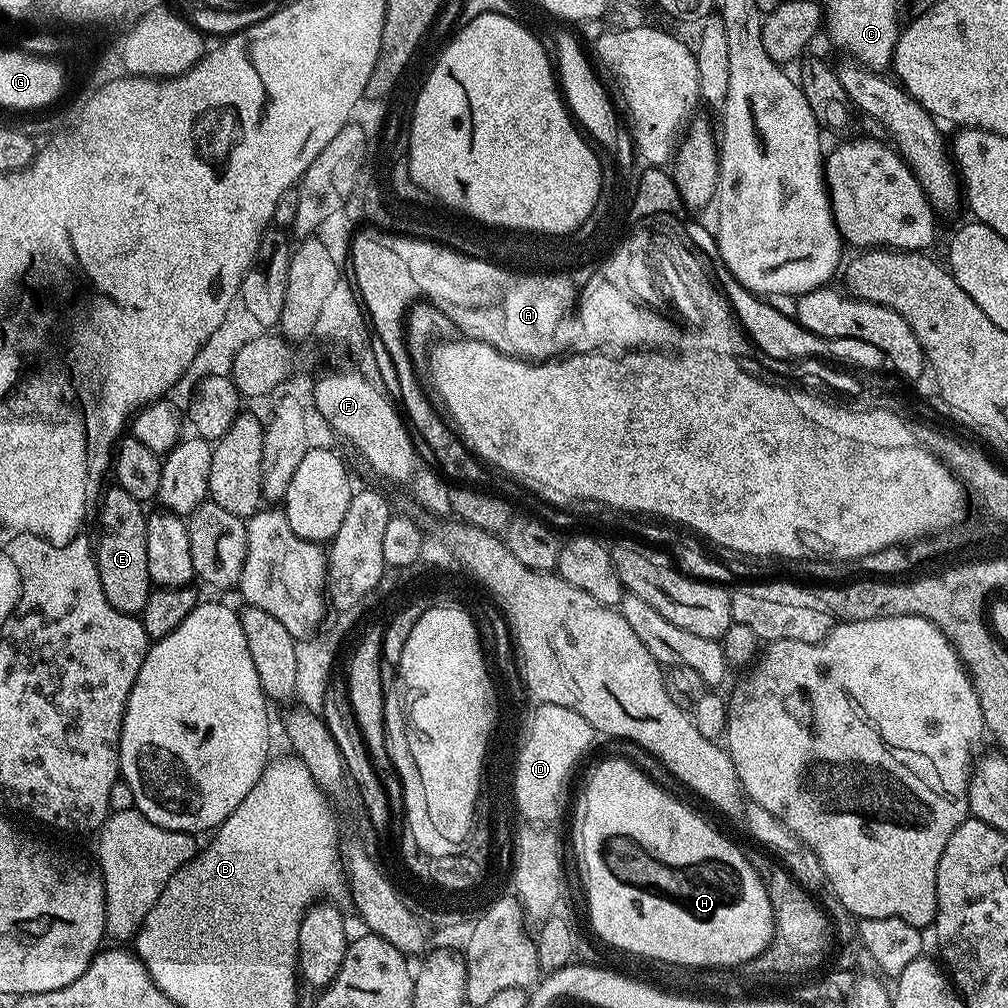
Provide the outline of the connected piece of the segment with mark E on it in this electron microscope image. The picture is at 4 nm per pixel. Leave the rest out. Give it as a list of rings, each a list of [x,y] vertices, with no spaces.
[[[119,490],[108,492],[100,504],[100,537],[94,540],[94,555],[98,574],[102,578],[102,590],[106,590],[106,600],[114,606],[114,610],[122,610],[126,614],[135,616],[143,612],[146,598],[154,585],[150,578],[150,566],[146,566],[146,526],[148,516],[144,512],[145,505],[141,501],[130,498],[130,494]]]

